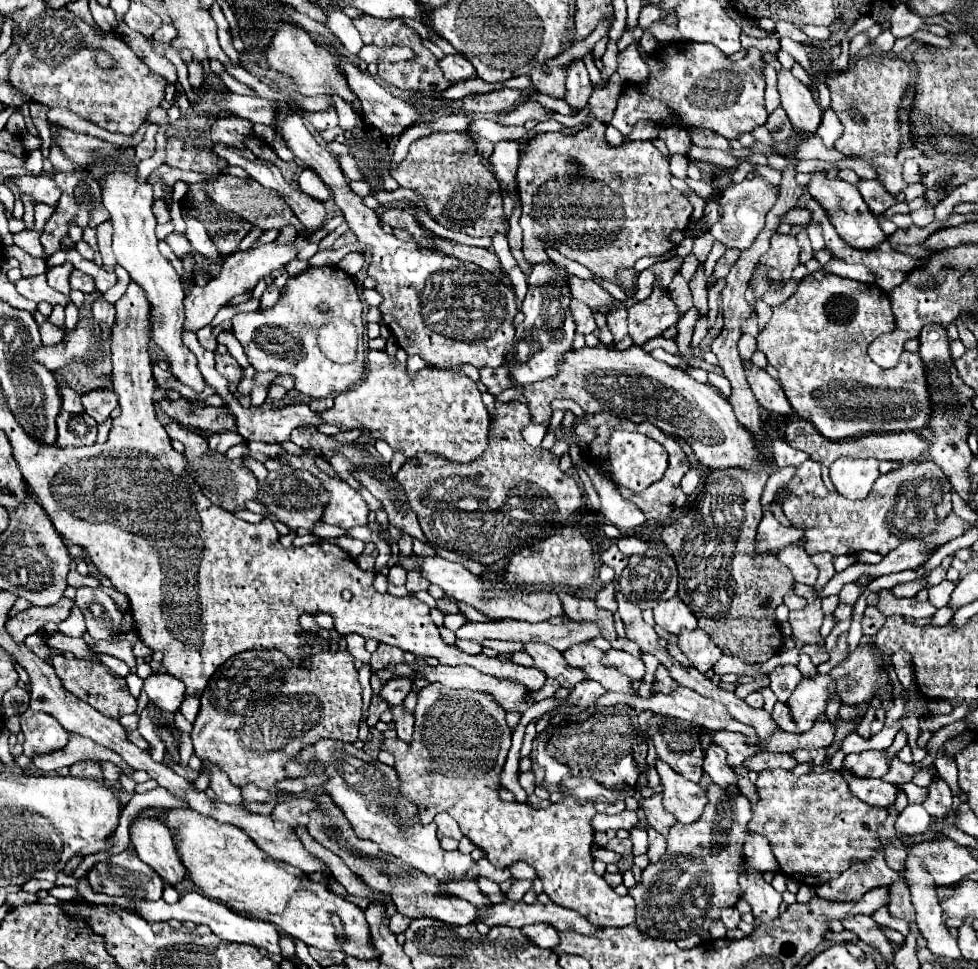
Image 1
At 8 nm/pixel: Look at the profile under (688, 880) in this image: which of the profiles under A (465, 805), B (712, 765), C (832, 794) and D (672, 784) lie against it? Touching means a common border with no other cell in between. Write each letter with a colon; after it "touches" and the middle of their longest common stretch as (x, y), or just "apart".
A: touches (634, 906)
B: touches (722, 786)
C: touches (751, 818)
D: touches (700, 813)

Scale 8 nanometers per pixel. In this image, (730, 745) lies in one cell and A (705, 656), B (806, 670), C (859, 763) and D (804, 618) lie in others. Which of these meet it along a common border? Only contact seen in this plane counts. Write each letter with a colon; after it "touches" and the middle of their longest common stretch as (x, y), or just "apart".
A: apart
B: apart
C: apart
D: apart

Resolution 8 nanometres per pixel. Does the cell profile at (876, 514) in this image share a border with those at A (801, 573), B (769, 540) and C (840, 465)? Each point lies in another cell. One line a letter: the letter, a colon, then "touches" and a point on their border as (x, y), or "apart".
A: touches (804, 549)
B: touches (802, 531)
C: touches (859, 498)

